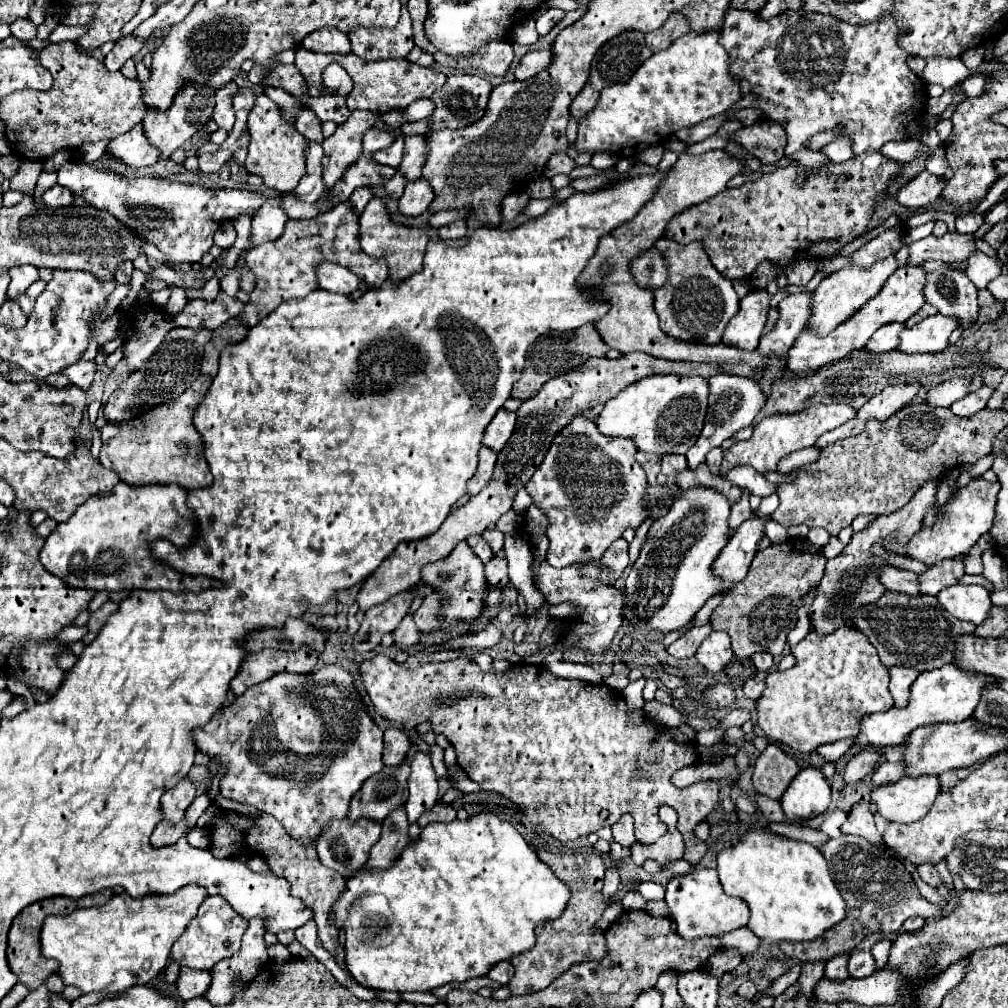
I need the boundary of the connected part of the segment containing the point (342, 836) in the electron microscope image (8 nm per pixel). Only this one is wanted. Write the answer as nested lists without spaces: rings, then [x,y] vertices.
[[[348,817],[332,819],[332,823],[328,823],[324,827],[324,835],[320,835],[320,839],[316,841],[318,857],[326,867],[340,871],[340,875],[348,879],[350,875],[354,875],[358,869],[362,869],[366,865],[370,849],[380,839],[380,829],[382,829],[382,823],[368,819],[368,817],[362,817],[358,821],[352,821]]]

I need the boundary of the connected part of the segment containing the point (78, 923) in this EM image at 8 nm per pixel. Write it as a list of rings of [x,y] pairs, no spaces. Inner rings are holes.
[[[186,885],[172,895],[140,899],[114,895],[100,907],[78,909],[72,915],[50,915],[40,933],[42,955],[60,963],[56,973],[66,987],[78,987],[82,993],[122,993],[134,985],[150,983],[168,965],[174,941],[184,933],[206,897],[206,889]]]

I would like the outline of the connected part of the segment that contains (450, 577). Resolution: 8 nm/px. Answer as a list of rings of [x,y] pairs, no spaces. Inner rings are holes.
[[[466,541],[458,543],[458,547],[446,559],[440,559],[436,563],[428,563],[422,569],[422,583],[432,585],[446,599],[446,605],[442,609],[444,611],[442,615],[448,619],[448,621],[444,621],[444,627],[442,627],[444,631],[452,631],[458,621],[476,619],[480,615],[480,611],[482,611],[482,593],[486,589],[484,563],[472,551],[472,547],[468,547]]]

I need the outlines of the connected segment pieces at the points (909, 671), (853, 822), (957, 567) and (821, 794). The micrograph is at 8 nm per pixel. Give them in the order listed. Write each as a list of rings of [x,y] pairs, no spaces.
[[[890,667],[890,693],[894,697],[896,707],[904,707],[908,703],[908,691],[914,679],[920,675],[920,671],[912,667]]]
[[[860,801],[852,807],[852,811],[848,813],[848,819],[844,821],[844,825],[840,827],[840,831],[844,835],[858,835],[868,839],[872,845],[882,845],[880,833],[876,831],[874,825],[874,815],[870,811],[870,803],[868,801]]]
[[[942,559],[940,563],[930,565],[924,573],[918,575],[920,579],[920,593],[936,595],[944,587],[954,585],[964,575],[964,565],[958,559]]]
[[[804,767],[788,785],[788,791],[780,799],[782,809],[790,821],[812,819],[824,813],[830,805],[830,783],[818,767]]]

